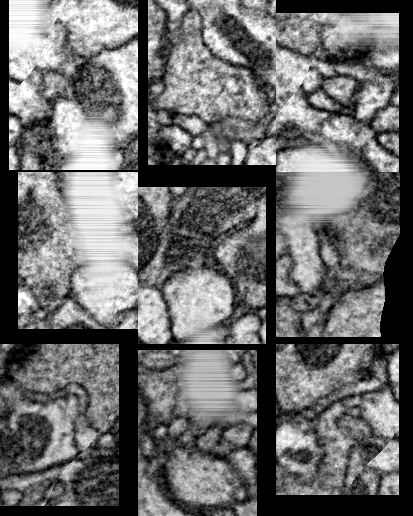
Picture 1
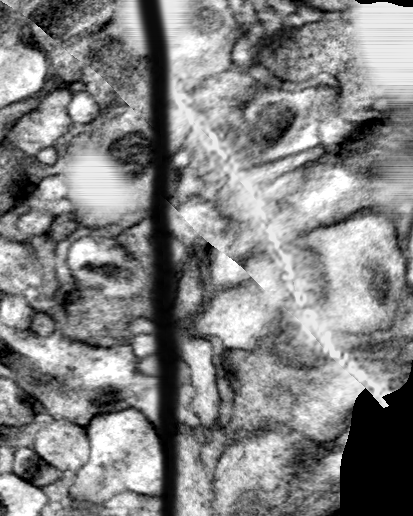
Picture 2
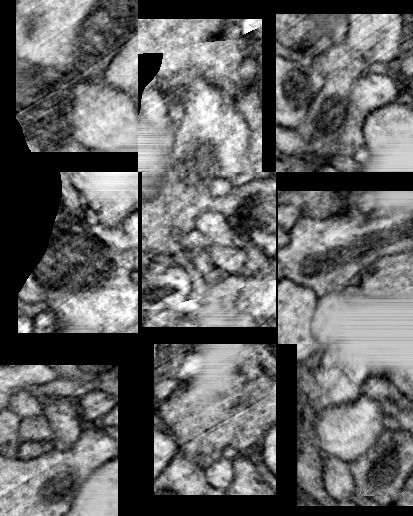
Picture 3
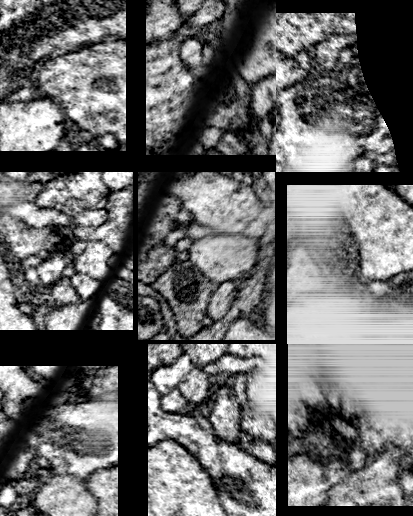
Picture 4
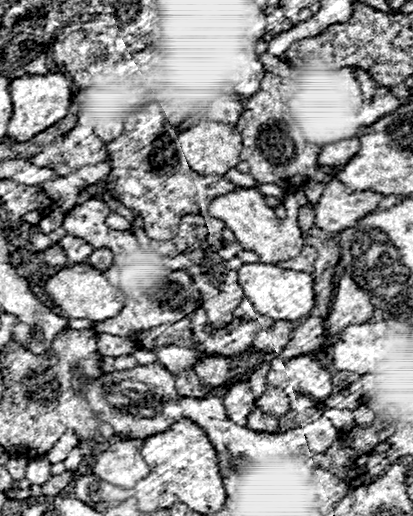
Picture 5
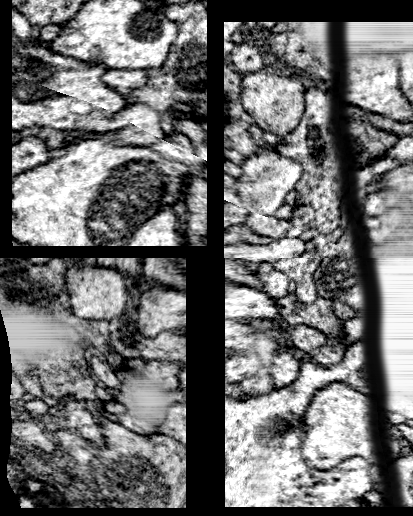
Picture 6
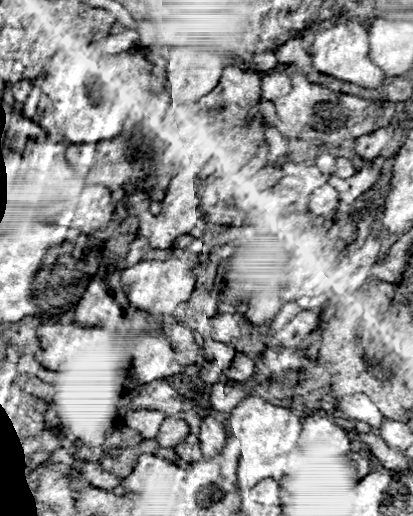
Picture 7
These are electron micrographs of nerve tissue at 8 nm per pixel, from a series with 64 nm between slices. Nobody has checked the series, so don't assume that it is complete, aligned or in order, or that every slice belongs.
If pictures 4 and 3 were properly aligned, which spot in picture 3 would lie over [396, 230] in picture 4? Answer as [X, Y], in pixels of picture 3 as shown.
[30, 24]

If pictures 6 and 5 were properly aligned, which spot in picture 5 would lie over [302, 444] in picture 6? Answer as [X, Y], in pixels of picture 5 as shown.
[221, 487]

